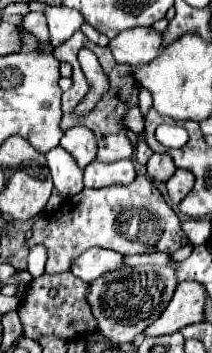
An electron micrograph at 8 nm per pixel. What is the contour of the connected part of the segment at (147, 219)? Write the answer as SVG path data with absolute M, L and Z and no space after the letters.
M136 177L130 185L110 185L106 189L84 189L82 193L64 199L58 211L50 215L42 215L32 225L32 237L24 241L26 249L32 249L36 245L46 247L48 261L46 261L46 273L64 273L70 271L70 261L78 257L78 253L84 253L86 249L98 245L104 249L112 249L120 255L134 255L134 253L174 253L182 247L182 227L180 219L172 211L172 207L164 201L162 193L154 187L154 183L148 177Z

